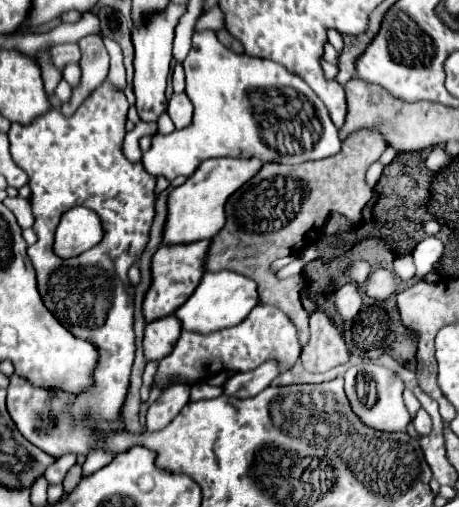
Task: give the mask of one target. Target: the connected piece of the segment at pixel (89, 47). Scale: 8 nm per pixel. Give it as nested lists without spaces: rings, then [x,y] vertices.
[[[101,35],[83,37],[79,41],[79,47],[81,47],[81,63],[79,63],[81,65],[81,85],[75,87],[73,97],[61,105],[59,111],[63,115],[71,115],[89,97],[89,93],[105,81],[107,69],[109,69],[109,55],[107,55]]]

